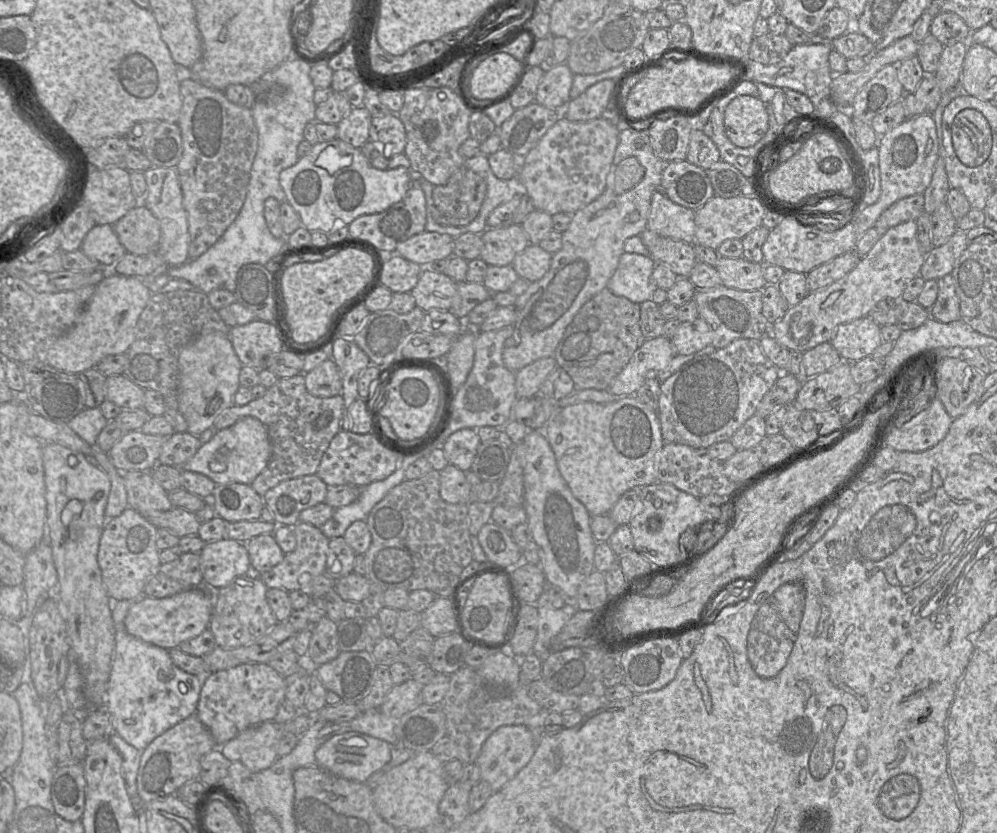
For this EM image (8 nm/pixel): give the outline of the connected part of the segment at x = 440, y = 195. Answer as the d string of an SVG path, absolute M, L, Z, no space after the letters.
M462 166L441 185L434 185L433 219L443 226L466 226L478 215L486 197L486 180Z

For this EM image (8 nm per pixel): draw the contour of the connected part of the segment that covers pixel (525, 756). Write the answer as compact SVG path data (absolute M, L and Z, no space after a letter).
M505 725L496 729L483 743L475 761L479 767L481 780L488 782L494 792L500 790L531 760L536 739L532 731L525 725Z

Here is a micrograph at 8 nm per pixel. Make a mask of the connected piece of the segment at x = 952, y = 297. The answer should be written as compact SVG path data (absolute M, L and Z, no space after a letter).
M947 274L938 281L938 295L930 309L930 317L942 323L949 323L961 319L959 299L956 294L954 280Z

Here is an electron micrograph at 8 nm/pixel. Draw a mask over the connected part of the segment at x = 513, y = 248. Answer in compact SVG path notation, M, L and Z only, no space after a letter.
M521 224L486 228L481 233L483 241L480 257L488 265L505 266L529 244L529 238Z

